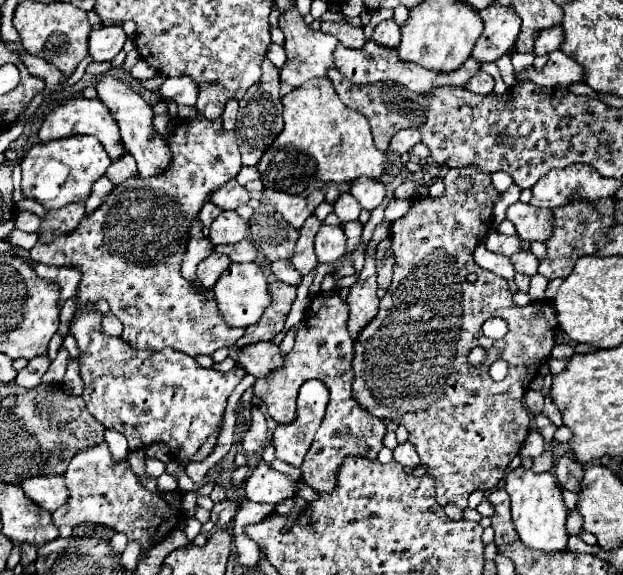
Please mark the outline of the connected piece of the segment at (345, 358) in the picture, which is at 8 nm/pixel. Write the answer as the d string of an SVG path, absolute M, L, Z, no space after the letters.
M338 290L320 292L308 306L304 320L296 334L296 344L288 354L288 362L272 376L260 378L254 384L254 394L264 400L268 414L278 424L289 424L296 417L297 395L302 382L318 378L330 390L330 402L326 406L324 420L312 440L312 446L302 462L302 480L318 492L332 492L336 484L336 472L340 460L350 452L356 456L376 458L382 448L386 426L380 418L370 416L362 406L350 398L352 394L352 338L346 328L348 306L338 296Z

